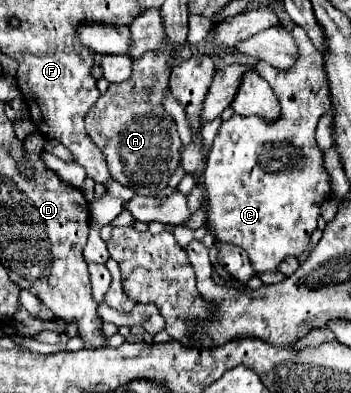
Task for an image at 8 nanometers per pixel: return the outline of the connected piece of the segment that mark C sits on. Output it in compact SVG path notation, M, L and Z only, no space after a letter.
M293 27L295 41L301 41L301 53L295 65L289 71L275 69L267 61L257 61L255 71L273 87L281 113L277 121L265 121L263 117L241 117L233 115L231 119L223 121L213 149L207 157L205 167L205 187L209 197L209 227L225 245L237 245L247 251L255 273L273 271L277 265L289 255L301 255L309 245L309 235L317 227L319 209L323 199L331 197L331 181L325 169L323 149L315 141L315 129L321 115L331 109L329 101L329 83L323 69L321 53L309 43L309 37L301 27Z

